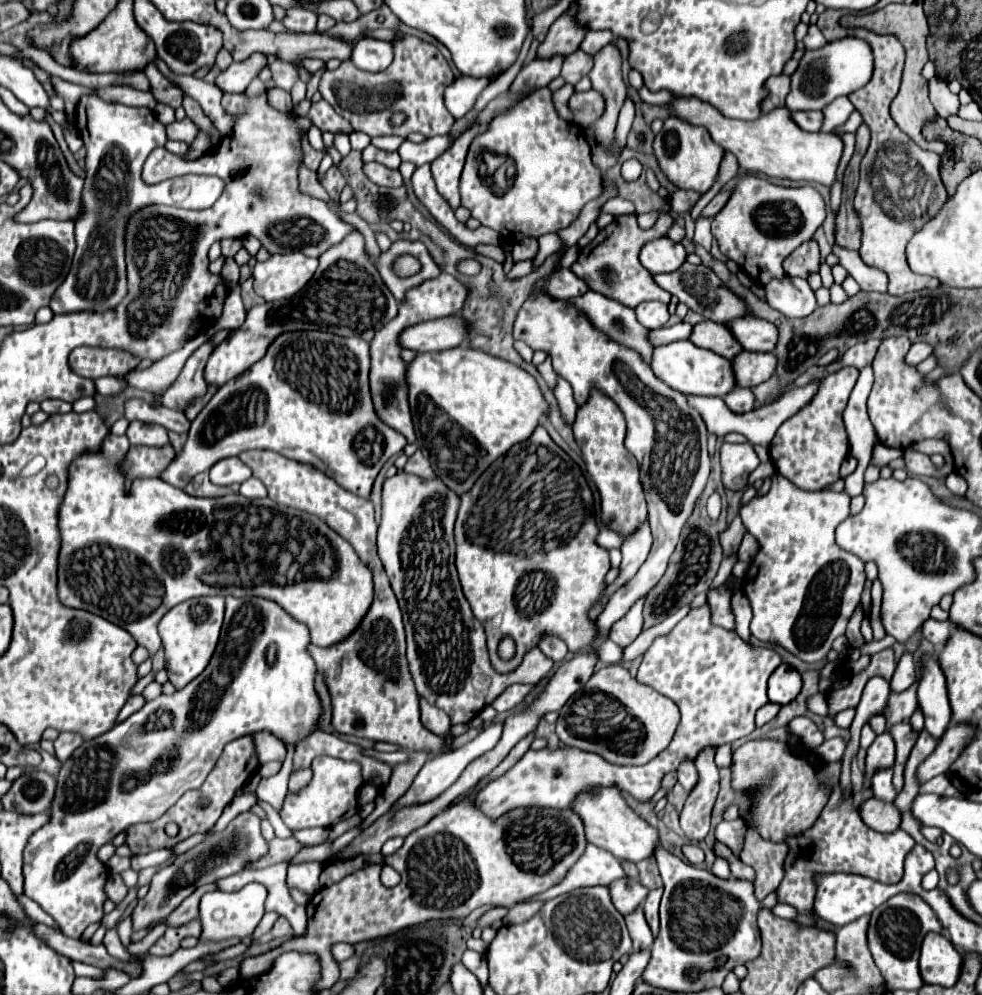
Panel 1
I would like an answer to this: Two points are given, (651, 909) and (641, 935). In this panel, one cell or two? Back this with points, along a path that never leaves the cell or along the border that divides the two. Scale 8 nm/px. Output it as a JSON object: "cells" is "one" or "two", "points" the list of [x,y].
{"cells":"two","points":[[642,907],[645,918],[649,923],[649,928],[651,928],[651,932],[653,933],[654,937]]}

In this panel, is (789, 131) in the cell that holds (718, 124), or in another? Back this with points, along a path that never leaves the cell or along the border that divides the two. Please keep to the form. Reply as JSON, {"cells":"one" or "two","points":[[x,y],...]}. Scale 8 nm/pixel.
{"cells":"one","points":[[754,127]]}

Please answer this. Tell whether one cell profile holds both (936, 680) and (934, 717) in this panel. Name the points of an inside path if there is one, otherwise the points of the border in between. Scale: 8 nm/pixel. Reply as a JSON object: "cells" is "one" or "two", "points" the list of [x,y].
{"cells":"one","points":[[934,699]]}

